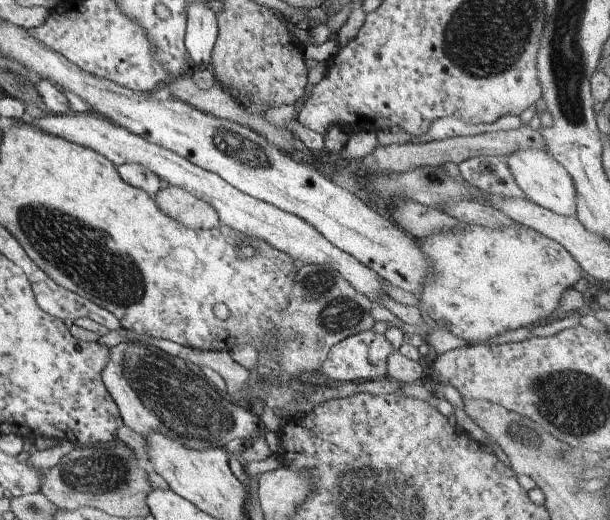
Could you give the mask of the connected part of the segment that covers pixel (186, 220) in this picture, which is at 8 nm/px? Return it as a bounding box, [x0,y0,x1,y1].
[153,186,219,230]

